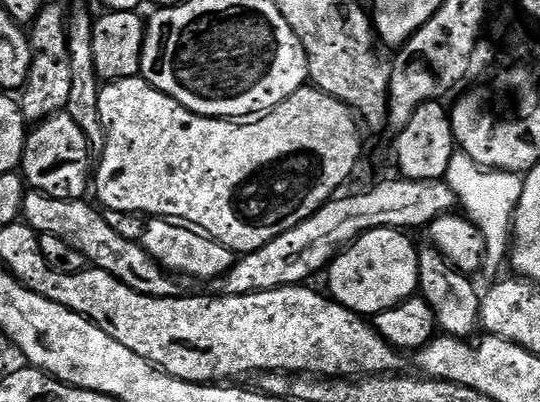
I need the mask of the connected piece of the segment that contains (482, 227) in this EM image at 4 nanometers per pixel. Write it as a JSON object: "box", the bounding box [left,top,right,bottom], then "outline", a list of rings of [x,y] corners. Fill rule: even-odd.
{"box":[445,152,523,273],"outline":[[[456,152],[449,160],[445,181],[449,188],[453,188],[462,213],[475,223],[475,227],[485,240],[482,273],[497,273],[499,265],[508,261],[509,251],[513,245],[515,210],[521,200],[523,178],[504,170],[487,170],[483,166],[478,166],[468,154]]]}

